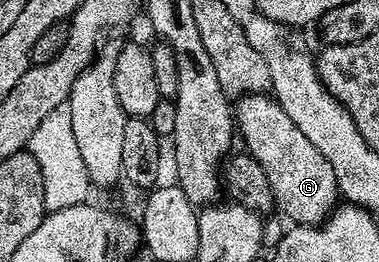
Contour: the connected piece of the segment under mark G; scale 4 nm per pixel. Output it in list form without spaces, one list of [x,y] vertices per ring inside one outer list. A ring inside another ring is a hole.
[[[264,93],[243,96],[235,104],[234,123],[239,138],[241,135],[248,146],[245,147],[247,154],[258,160],[266,173],[266,181],[270,181],[275,206],[281,207],[293,219],[293,224],[323,223],[338,203],[334,169],[330,169],[330,161],[326,161],[326,157],[322,157],[322,153],[310,145],[302,129],[298,129],[298,125],[286,117],[275,98]]]

